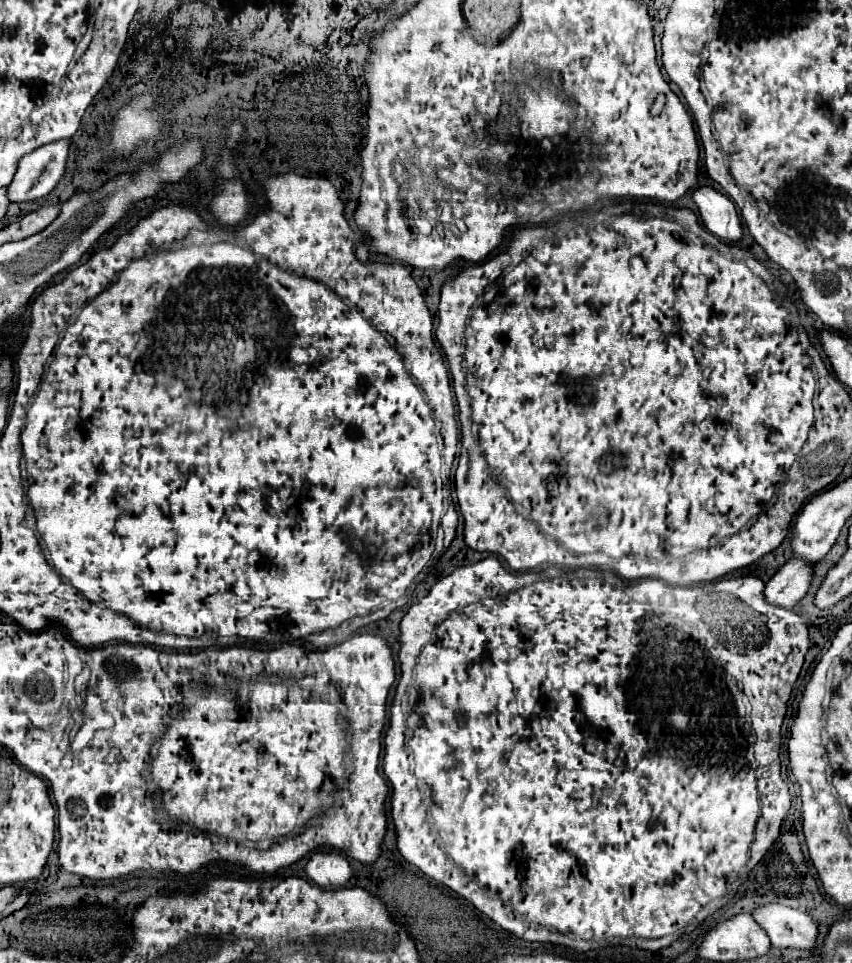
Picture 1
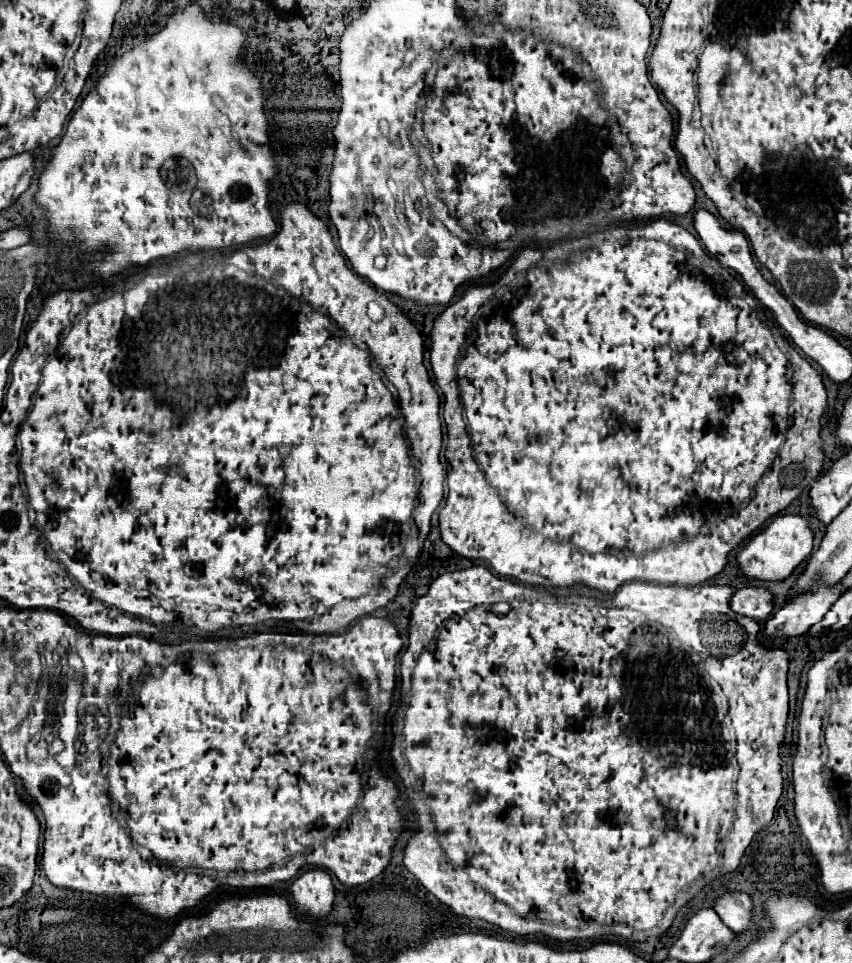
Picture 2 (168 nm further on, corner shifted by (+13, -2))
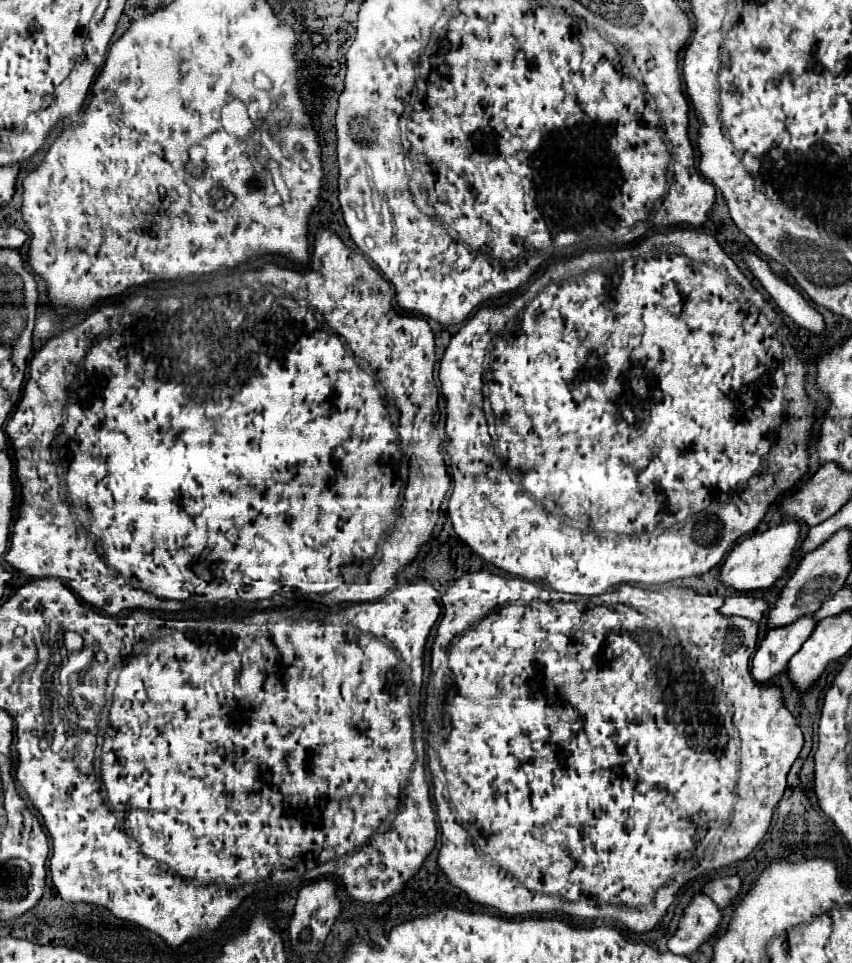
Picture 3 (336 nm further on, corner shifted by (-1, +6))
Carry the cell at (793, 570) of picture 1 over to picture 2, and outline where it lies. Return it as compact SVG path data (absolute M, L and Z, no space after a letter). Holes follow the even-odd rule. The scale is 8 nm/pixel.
M744 587L734 591L730 599L730 609L736 615L766 621L772 613L772 595L760 587Z

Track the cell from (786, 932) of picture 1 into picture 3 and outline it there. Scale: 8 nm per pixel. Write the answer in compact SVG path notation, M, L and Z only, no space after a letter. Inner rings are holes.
M736 875L734 877L718 877L710 883L706 883L706 887L704 887L704 893L710 899L714 899L714 903L722 909L732 905L732 901L740 895L740 891L742 891L742 879Z

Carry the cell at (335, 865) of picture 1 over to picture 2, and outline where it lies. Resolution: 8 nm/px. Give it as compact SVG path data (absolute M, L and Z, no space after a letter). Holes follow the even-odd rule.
M314 869L296 877L290 885L294 907L300 913L308 913L314 919L326 917L332 911L334 885L326 871Z

